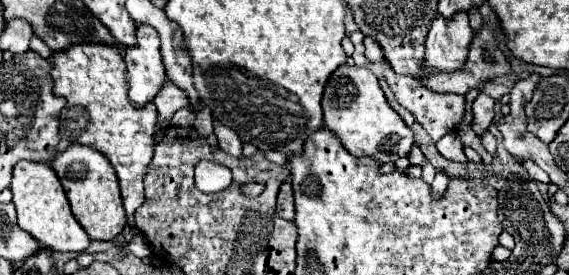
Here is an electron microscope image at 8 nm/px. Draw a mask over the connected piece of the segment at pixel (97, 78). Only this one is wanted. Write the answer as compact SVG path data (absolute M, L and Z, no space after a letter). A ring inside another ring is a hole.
M73 45L65 51L53 53L51 57L53 69L53 93L57 97L65 97L67 105L61 111L61 137L67 139L69 143L79 143L79 145L89 145L95 147L97 151L101 151L111 165L117 171L119 177L119 185L121 185L121 197L123 197L123 205L127 211L127 219L129 225L133 227L133 219L135 219L135 211L137 207L143 205L145 201L145 191L143 191L143 177L147 173L147 165L151 163L153 157L153 135L157 131L157 109L153 103L149 103L143 109L135 109L127 97L127 79L125 79L125 61L119 53L117 47L113 45Z

